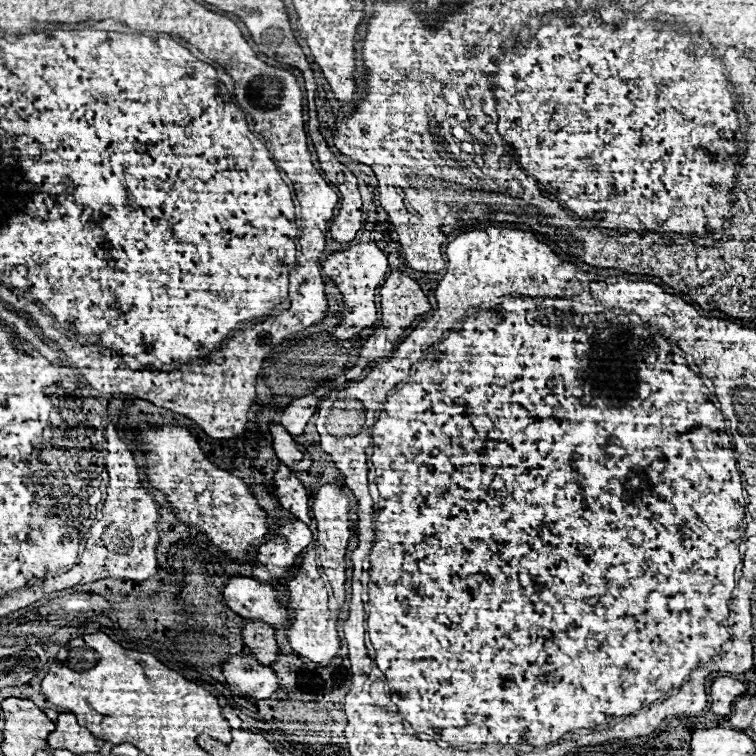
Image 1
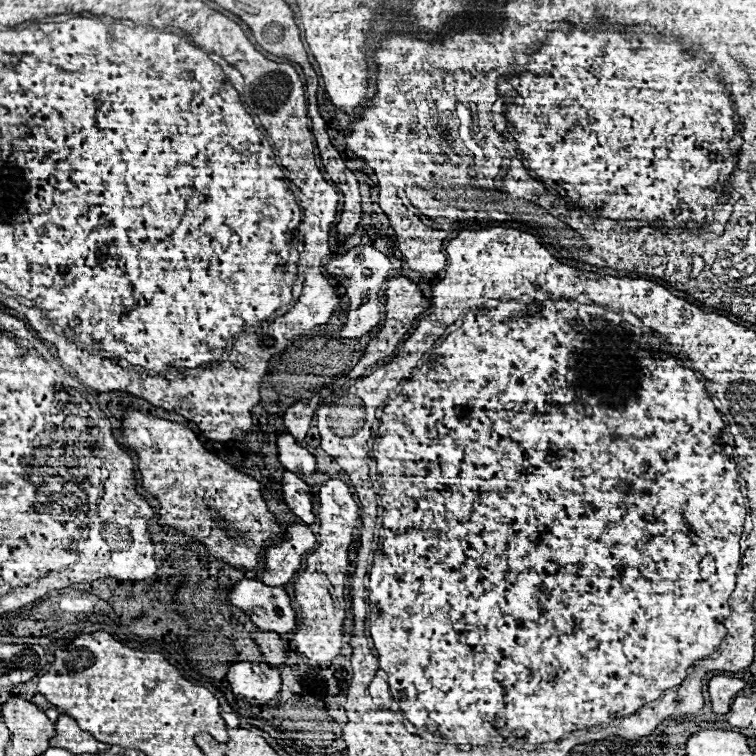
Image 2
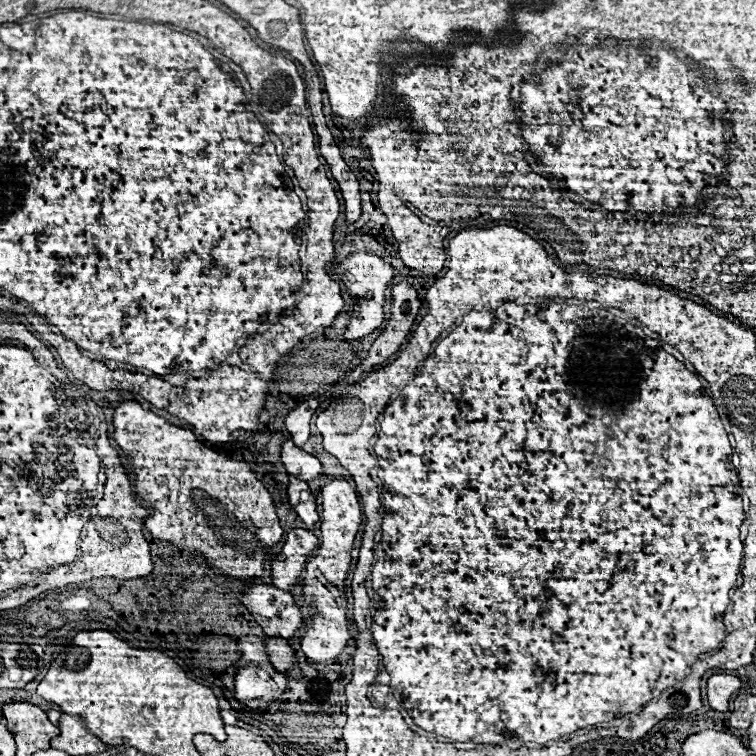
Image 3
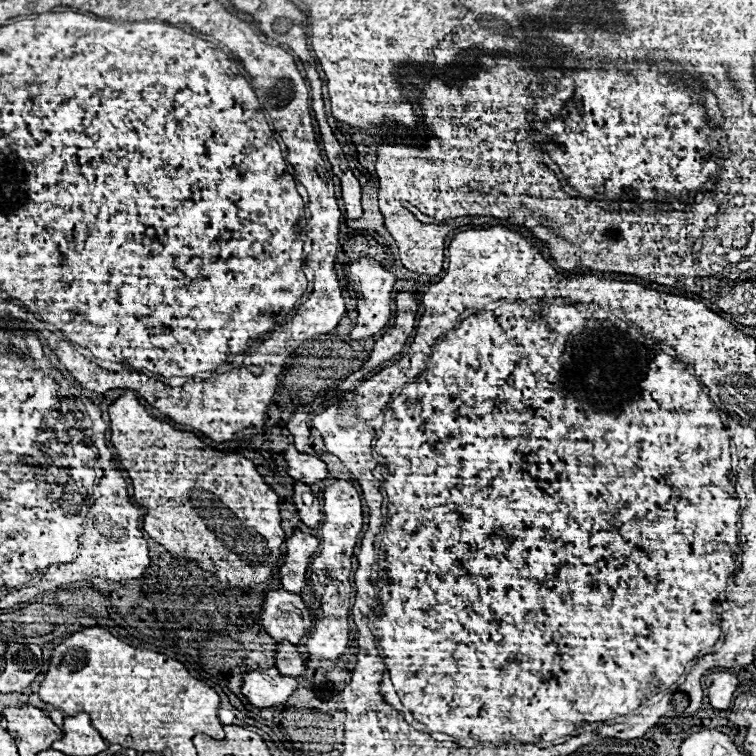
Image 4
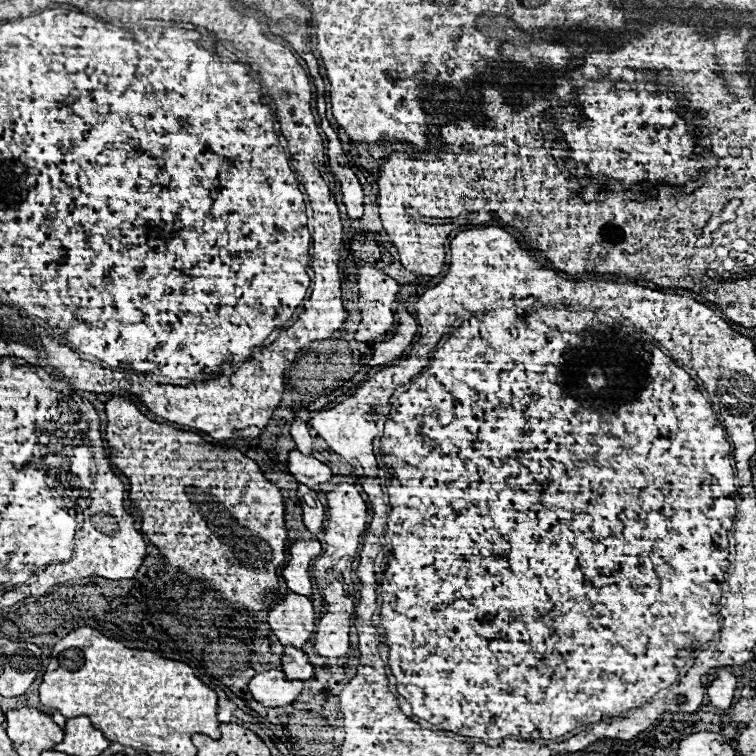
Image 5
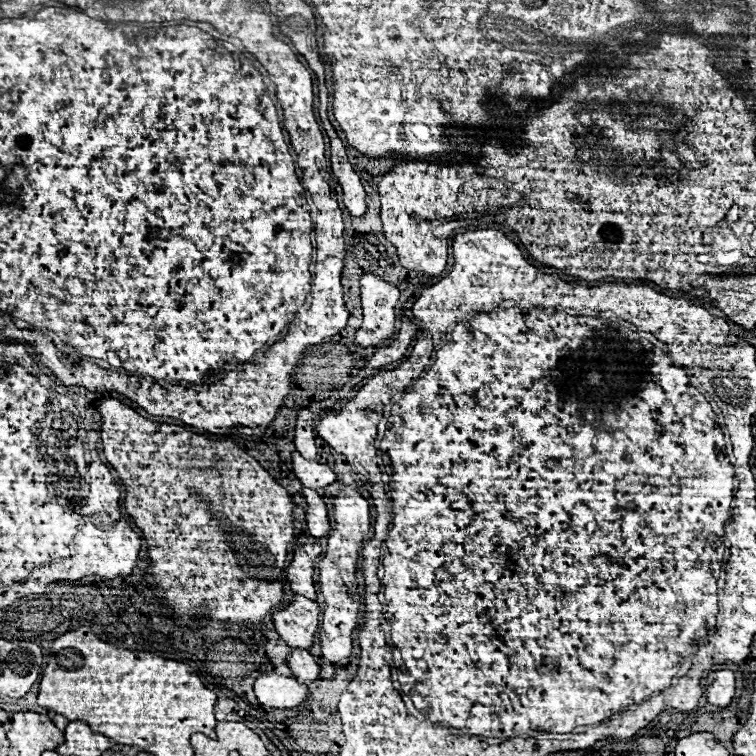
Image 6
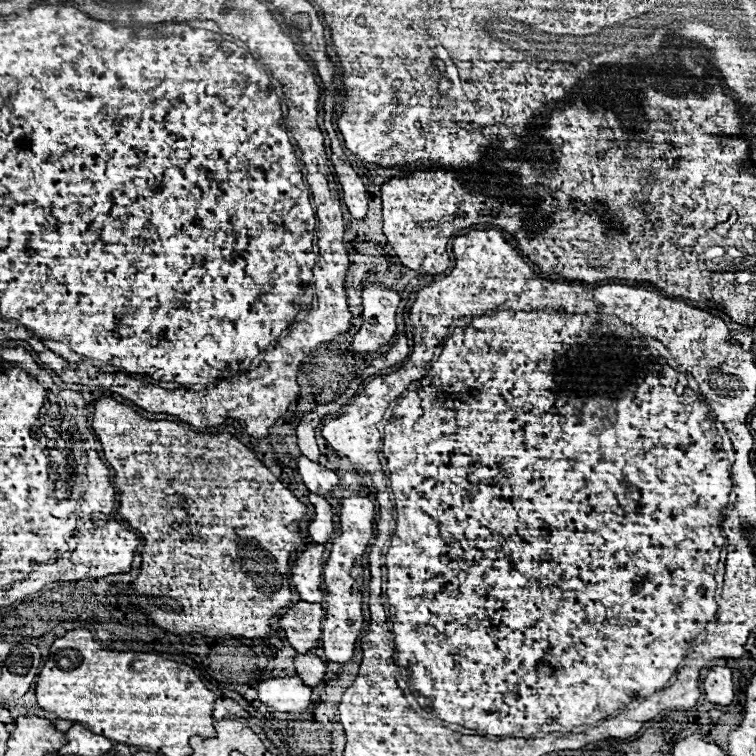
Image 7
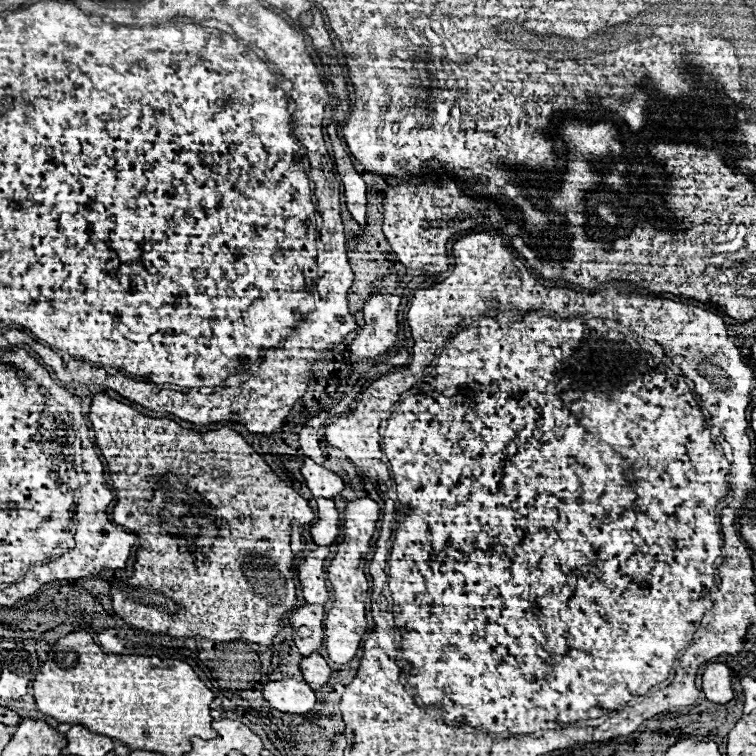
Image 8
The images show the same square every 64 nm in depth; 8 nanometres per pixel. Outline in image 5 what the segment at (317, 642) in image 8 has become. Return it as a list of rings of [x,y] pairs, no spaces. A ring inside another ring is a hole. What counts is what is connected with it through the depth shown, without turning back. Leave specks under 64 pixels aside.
[[[286,592],[280,600],[272,602],[270,610],[268,610],[268,626],[270,630],[276,634],[276,638],[286,646],[286,644],[292,644],[296,648],[302,648],[310,634],[314,632],[314,608],[312,608],[312,602],[306,598],[306,596],[300,596],[300,594],[294,594],[294,592]]]

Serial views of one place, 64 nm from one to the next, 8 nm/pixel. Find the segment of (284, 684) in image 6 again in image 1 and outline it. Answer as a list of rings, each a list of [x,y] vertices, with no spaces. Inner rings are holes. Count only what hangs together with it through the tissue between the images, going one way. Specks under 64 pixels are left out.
[[[234,654],[222,664],[222,672],[230,691],[250,700],[266,700],[278,690],[272,668],[258,664],[254,656]]]

